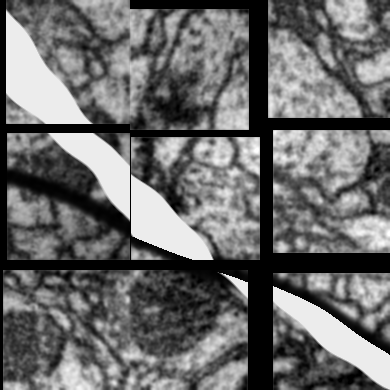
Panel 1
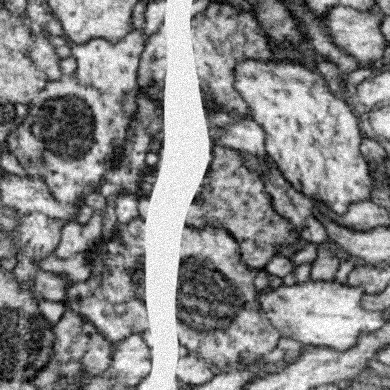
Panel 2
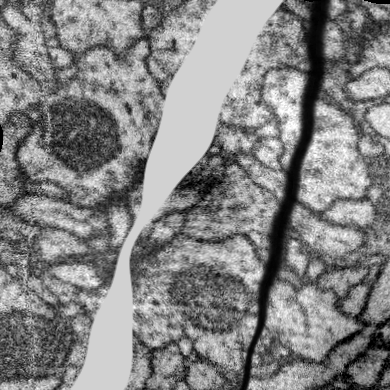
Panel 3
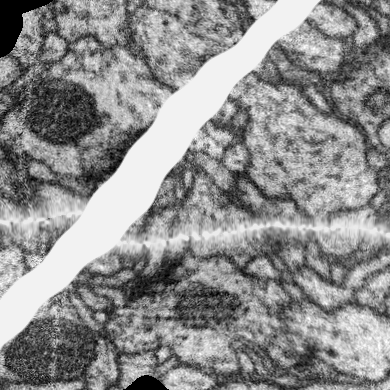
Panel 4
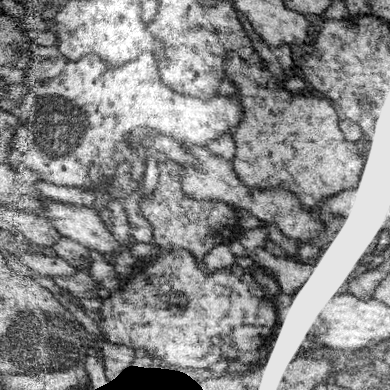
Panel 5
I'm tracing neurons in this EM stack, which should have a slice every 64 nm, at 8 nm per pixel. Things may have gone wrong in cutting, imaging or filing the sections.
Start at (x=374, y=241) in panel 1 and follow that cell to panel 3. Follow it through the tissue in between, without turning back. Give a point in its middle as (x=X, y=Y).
(x=314, y=231)

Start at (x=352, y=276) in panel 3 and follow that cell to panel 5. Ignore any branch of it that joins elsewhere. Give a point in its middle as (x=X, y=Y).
(x=363, y=286)

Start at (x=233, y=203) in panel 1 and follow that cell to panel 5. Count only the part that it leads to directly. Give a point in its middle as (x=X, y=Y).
(x=177, y=221)

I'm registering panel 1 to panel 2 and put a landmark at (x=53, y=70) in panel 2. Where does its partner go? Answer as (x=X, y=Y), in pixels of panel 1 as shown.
(x=69, y=74)

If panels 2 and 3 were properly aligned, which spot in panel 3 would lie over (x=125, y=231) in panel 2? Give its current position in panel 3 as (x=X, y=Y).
(x=159, y=242)

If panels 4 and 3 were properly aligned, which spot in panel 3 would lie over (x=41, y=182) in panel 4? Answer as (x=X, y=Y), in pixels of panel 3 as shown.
(x=57, y=200)

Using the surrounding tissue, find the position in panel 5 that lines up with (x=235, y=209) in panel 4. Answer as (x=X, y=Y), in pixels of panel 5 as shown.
(x=213, y=195)

